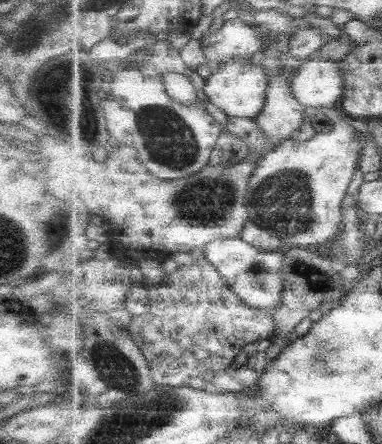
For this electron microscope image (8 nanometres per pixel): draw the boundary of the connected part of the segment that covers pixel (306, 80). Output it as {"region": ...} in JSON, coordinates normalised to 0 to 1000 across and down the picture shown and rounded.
{"region":[[[846,131],[806,135],[762,182],[764,207],[804,241],[885,241],[901,216],[903,178],[890,142]]]}

